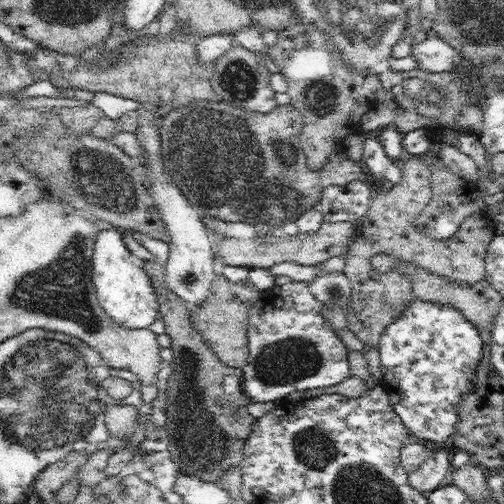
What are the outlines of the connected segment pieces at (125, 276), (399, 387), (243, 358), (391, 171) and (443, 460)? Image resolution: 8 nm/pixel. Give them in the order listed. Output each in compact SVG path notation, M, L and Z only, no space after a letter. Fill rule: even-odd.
M118 228L97 232L92 258L93 284L102 309L116 325L126 329L146 329L159 317L159 299L151 279L131 254Z
M418 298L386 328L377 347L382 369L380 384L390 397L398 417L416 438L428 444L450 444L450 436L458 426L458 403L466 392L473 389L475 368L482 358L483 346L484 342L478 329L460 311Z
M218 271L212 290L210 290L210 296L206 298L206 302L202 302L196 310L191 312L194 329L201 333L203 341L214 350L216 357L229 367L242 369L248 363L249 310L260 298L261 292L248 279L234 284Z
M378 137L364 140L364 154L362 163L365 170L376 179L390 180L392 184L398 184L402 178L400 164L390 160Z
M446 448L435 454L430 454L415 471L409 473L409 483L416 490L428 496L433 489L437 489L444 482L448 468L451 466L448 458L450 456L448 456Z

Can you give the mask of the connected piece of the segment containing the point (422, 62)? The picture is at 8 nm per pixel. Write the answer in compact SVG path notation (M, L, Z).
M431 28L424 40L413 42L411 52L417 58L418 72L428 71L447 74L462 66L463 55L453 46L450 46L441 36Z

